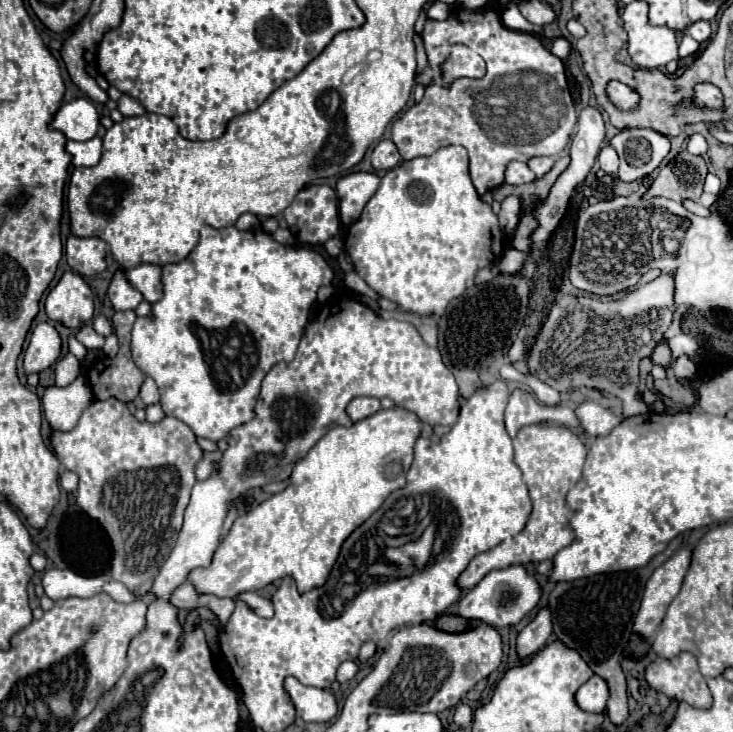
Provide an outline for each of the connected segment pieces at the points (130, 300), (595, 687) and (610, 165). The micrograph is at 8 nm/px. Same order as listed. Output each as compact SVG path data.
M119 270L115 272L111 286L107 290L107 296L115 308L115 312L125 312L125 310L135 310L143 296L125 280L125 274Z
M591 676L575 694L575 702L581 710L597 714L605 710L607 704L607 682L599 676Z
M605 146L601 152L599 152L599 164L601 164L601 170L615 176L617 174L617 168L619 168L619 158L617 158L617 152L613 146Z

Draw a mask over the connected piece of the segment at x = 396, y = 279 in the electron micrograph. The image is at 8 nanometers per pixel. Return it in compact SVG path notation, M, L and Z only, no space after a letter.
M445 146L445 148L439 148L435 154L431 156L421 156L421 158L413 158L409 162L403 162L399 166L395 166L395 170L389 170L383 178L381 178L381 184L379 184L379 190L375 192L375 196L367 202L361 218L351 226L348 230L347 237L345 239L345 248L355 264L355 272L367 282L369 288L373 288L377 294L381 294L383 298L389 298L393 302L399 304L399 310L409 310L409 312L415 312L415 314L433 314L433 316L439 316L445 312L447 304L453 300L453 298L459 298L471 284L473 284L473 278L475 278L475 272L479 268L485 268L487 264L491 264L493 260L501 258L501 252L503 252L503 232L499 228L499 222L497 222L497 216L493 214L491 206L485 204L471 178L469 178L469 160L467 160L467 150L463 150L463 146Z

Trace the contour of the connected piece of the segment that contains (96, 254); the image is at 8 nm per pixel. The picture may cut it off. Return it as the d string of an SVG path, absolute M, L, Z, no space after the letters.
M69 236L65 244L67 264L81 276L95 276L107 268L107 244L101 238Z

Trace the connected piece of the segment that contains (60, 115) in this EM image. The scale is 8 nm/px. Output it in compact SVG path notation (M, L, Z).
M77 98L63 104L55 114L51 128L61 130L69 140L91 140L99 128L99 114L91 100Z

